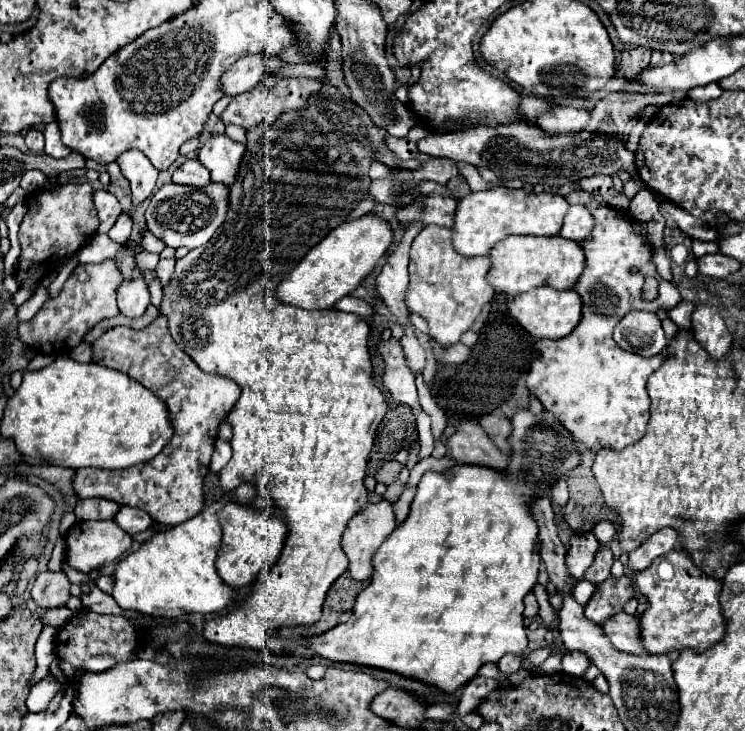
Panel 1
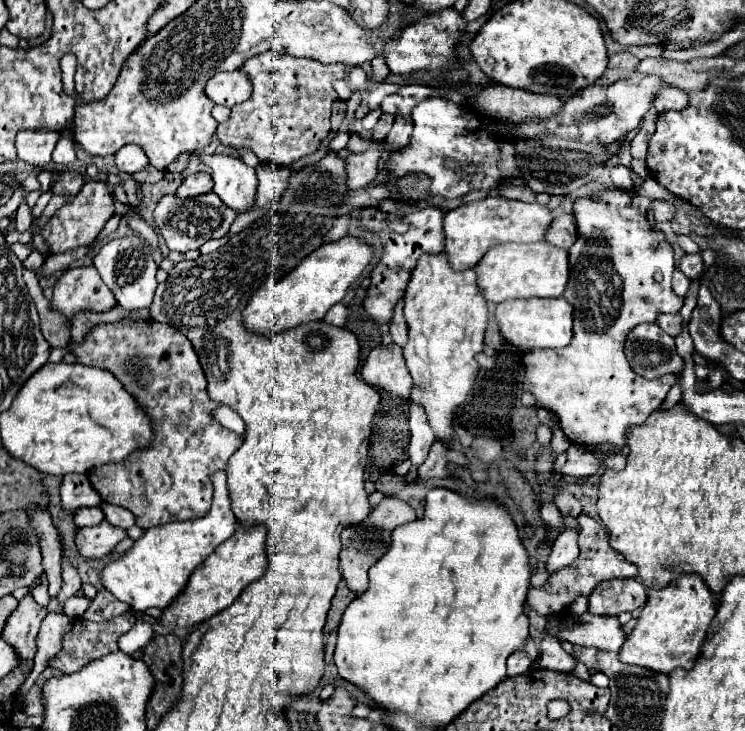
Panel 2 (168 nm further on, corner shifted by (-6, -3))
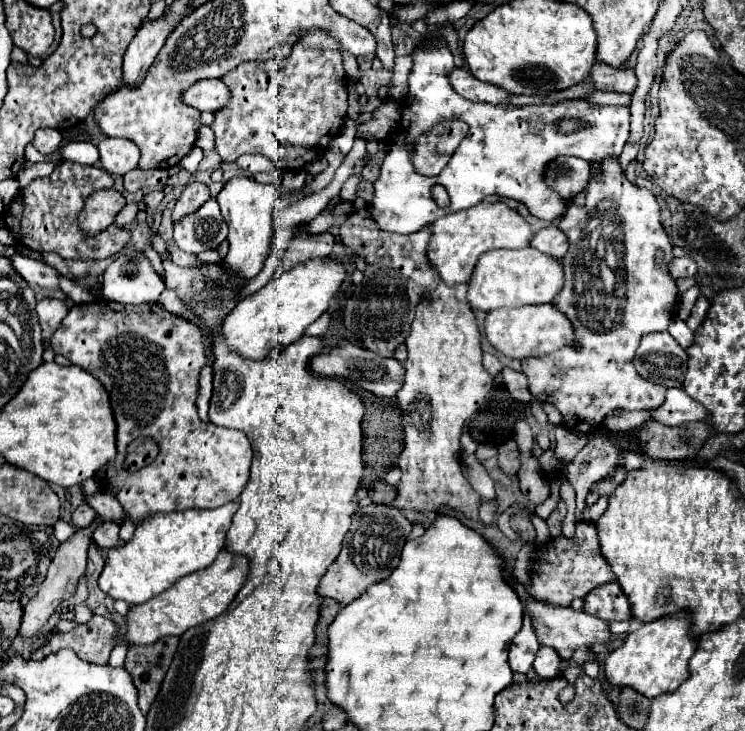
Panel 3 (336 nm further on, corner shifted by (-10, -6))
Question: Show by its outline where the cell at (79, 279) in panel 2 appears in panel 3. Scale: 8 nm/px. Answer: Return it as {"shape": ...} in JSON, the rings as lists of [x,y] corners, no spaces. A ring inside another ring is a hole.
{"shape":[[[20,253],[10,255],[10,259],[12,259],[14,271],[18,271],[18,275],[22,275],[22,279],[28,285],[58,289],[58,271],[52,269],[50,265],[46,265],[42,261],[34,261],[34,259],[20,255]]]}

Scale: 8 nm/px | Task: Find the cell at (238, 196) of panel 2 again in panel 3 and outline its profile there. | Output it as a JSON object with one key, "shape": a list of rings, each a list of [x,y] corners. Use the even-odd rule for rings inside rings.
{"shape":[[[325,158],[317,160],[313,163],[306,165],[303,170],[298,172],[287,171],[284,174],[280,187],[276,185],[262,185],[254,179],[248,179],[248,177],[236,177],[236,179],[230,179],[224,189],[220,191],[220,195],[216,197],[216,201],[220,203],[220,209],[222,209],[222,215],[224,215],[224,221],[228,223],[228,241],[230,241],[230,249],[226,253],[226,257],[222,259],[222,267],[234,275],[242,275],[242,279],[252,279],[256,277],[262,267],[264,267],[264,261],[268,259],[270,255],[270,245],[272,245],[272,213],[274,209],[278,207],[278,195],[282,189],[298,189],[302,186],[297,184],[304,184],[304,172],[313,176],[318,175],[320,172],[328,167],[328,161]]]}

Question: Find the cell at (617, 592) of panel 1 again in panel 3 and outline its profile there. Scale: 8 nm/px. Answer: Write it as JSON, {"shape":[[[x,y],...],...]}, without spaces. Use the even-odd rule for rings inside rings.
{"shape":[[[618,583],[596,587],[584,597],[584,611],[604,621],[630,621],[630,603]]]}

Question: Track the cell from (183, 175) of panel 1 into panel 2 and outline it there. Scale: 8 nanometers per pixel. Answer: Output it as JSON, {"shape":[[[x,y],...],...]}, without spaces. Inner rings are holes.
{"shape":[[[196,172],[184,178],[180,188],[176,190],[176,196],[188,198],[188,196],[200,196],[212,192],[212,176],[206,172]]]}

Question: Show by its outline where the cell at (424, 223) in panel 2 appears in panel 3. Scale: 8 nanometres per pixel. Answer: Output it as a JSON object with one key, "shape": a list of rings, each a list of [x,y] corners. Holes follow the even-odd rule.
{"shape":[[[358,209],[348,215],[340,227],[340,239],[366,259],[366,271],[356,293],[346,301],[342,311],[344,327],[354,333],[362,345],[382,357],[392,357],[396,347],[410,335],[410,323],[414,319],[418,303],[430,297],[440,283],[438,273],[426,259],[426,247],[430,241],[430,227],[424,227],[412,235],[398,235],[380,231],[366,209]]]}

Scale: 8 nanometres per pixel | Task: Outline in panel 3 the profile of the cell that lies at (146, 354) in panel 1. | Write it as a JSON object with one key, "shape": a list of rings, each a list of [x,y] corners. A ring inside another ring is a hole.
{"shape":[[[98,299],[98,301],[92,301],[92,303],[84,303],[84,305],[74,305],[70,309],[70,313],[64,317],[62,325],[58,327],[58,331],[52,335],[50,343],[52,343],[54,353],[60,353],[60,355],[68,357],[74,365],[78,365],[84,371],[88,371],[94,377],[98,377],[98,381],[102,383],[102,387],[110,395],[110,407],[112,407],[112,415],[114,415],[114,421],[116,421],[116,447],[118,447],[118,453],[116,453],[116,459],[112,463],[112,469],[110,469],[110,463],[106,463],[106,465],[102,465],[98,469],[96,481],[100,485],[100,491],[112,493],[118,499],[118,503],[122,505],[122,509],[128,513],[128,517],[134,523],[142,521],[150,513],[170,513],[170,511],[184,511],[184,509],[216,509],[216,507],[222,507],[224,503],[236,501],[240,497],[240,493],[244,491],[244,487],[248,483],[248,477],[250,477],[252,445],[250,445],[250,441],[246,439],[246,435],[242,431],[232,431],[232,429],[226,429],[226,427],[218,427],[214,423],[204,423],[198,417],[198,411],[196,411],[198,377],[200,377],[200,369],[206,363],[206,355],[204,355],[202,335],[200,335],[200,329],[196,325],[192,325],[190,321],[186,321],[186,319],[182,319],[178,315],[172,315],[170,311],[162,309],[158,303],[148,303],[148,305],[142,305],[142,307],[130,307],[130,305],[124,305],[124,303],[110,303],[106,299]],[[136,437],[152,437],[160,445],[160,453],[158,453],[158,457],[150,465],[146,465],[140,471],[132,473],[132,471],[126,471],[122,467],[122,461],[124,461],[124,455],[126,455],[126,449],[128,449],[130,441],[134,441]]]}

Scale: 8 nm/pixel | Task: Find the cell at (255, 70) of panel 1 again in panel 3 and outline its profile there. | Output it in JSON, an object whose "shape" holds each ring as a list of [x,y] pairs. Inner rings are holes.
{"shape":[[[204,79],[194,83],[190,89],[182,93],[182,103],[198,109],[198,111],[218,111],[230,99],[230,91],[218,79]]]}

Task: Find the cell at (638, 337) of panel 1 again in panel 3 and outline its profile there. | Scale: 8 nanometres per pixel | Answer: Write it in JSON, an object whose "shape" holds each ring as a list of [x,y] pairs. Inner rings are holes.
{"shape":[[[648,333],[642,337],[634,359],[640,377],[664,385],[682,387],[686,375],[686,351],[668,333]]]}

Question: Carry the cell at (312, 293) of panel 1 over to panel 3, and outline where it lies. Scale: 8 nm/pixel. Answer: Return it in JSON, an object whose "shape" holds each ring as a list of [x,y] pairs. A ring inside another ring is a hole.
{"shape":[[[312,259],[308,263],[296,265],[290,271],[276,273],[260,291],[242,299],[234,307],[234,311],[230,311],[230,315],[226,315],[226,319],[222,321],[222,327],[220,327],[222,339],[226,339],[230,351],[234,351],[236,355],[242,355],[246,359],[254,359],[254,361],[268,357],[270,351],[274,351],[274,349],[288,347],[290,343],[298,341],[304,335],[304,329],[326,311],[328,301],[336,295],[338,287],[344,281],[344,273],[346,273],[344,267],[340,263],[336,263],[334,259]]]}

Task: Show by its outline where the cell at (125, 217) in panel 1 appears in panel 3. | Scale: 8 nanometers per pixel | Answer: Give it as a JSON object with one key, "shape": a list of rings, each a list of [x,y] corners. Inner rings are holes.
{"shape":[[[106,137],[98,143],[98,150],[102,155],[102,159],[100,159],[102,167],[114,175],[124,175],[124,173],[136,169],[138,159],[140,159],[138,145],[128,139]]]}

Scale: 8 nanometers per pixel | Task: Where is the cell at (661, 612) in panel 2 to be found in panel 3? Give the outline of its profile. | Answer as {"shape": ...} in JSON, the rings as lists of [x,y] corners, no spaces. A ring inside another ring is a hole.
{"shape":[[[662,617],[644,623],[638,631],[628,633],[624,645],[612,651],[604,661],[604,679],[614,687],[630,687],[648,699],[662,693],[674,693],[688,679],[688,661],[696,651],[696,639],[690,635],[688,621],[680,617]]]}

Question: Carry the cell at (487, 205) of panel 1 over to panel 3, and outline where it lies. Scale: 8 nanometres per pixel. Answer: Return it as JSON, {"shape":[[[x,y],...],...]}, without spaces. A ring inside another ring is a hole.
{"shape":[[[478,203],[466,211],[456,211],[454,215],[444,215],[436,223],[432,223],[432,239],[428,243],[428,261],[438,271],[440,279],[446,285],[468,283],[478,257],[492,249],[520,249],[530,245],[532,231],[528,221],[506,207],[504,203]]]}

